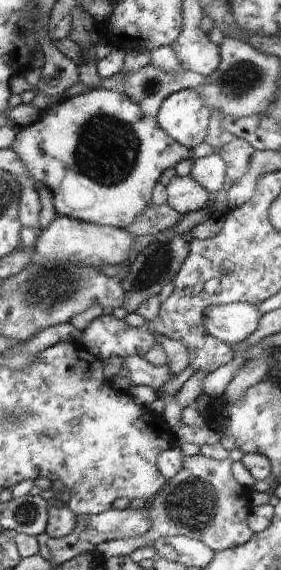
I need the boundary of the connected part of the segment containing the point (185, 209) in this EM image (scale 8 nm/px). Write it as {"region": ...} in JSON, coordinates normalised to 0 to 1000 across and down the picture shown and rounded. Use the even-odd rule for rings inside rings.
{"region":[[[676,307],[616,309],[591,326],[598,358],[641,375],[690,372],[737,365],[737,353],[758,344],[744,342]]]}

